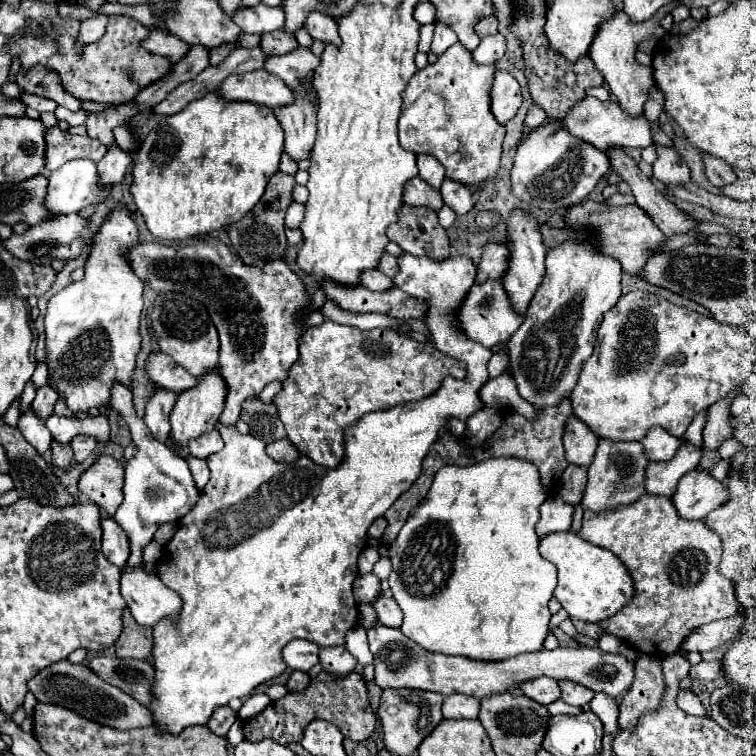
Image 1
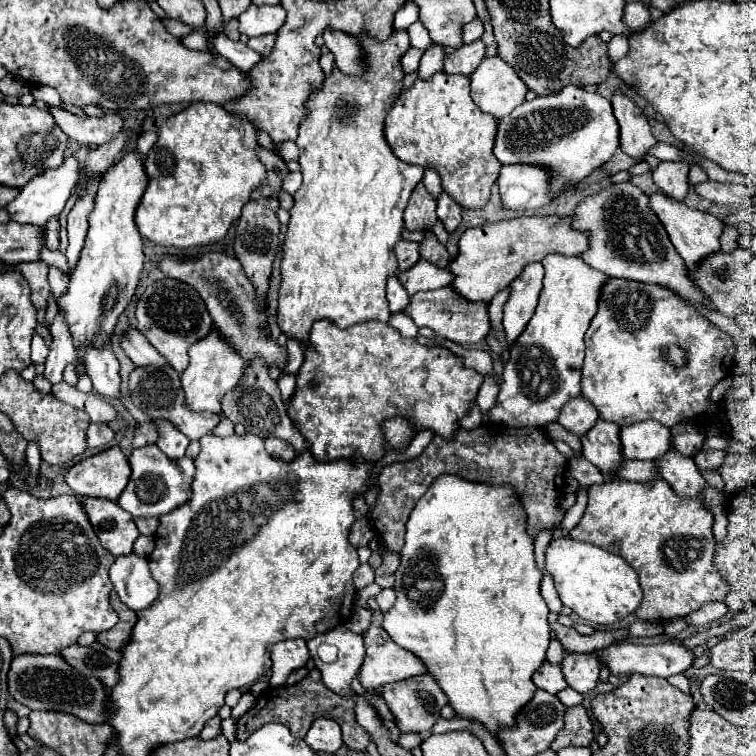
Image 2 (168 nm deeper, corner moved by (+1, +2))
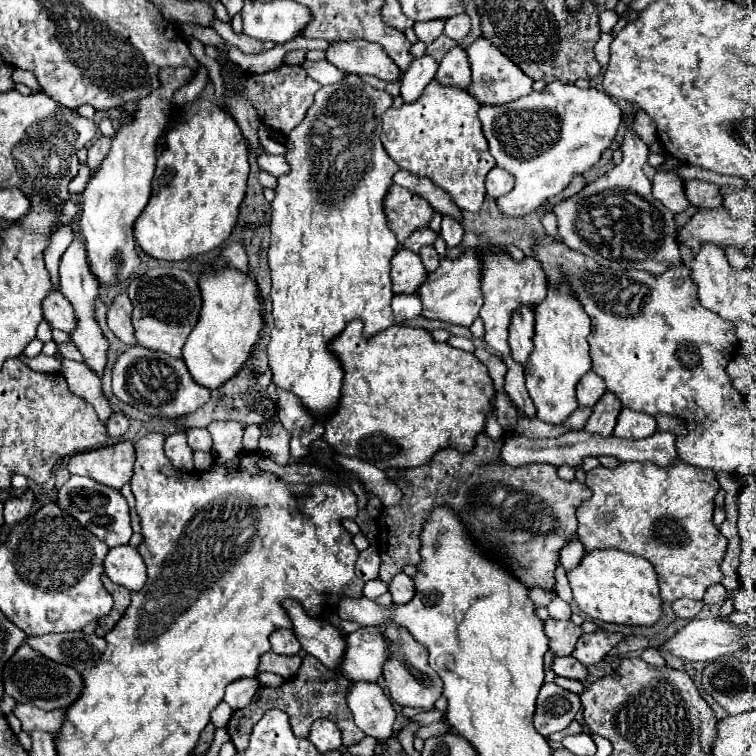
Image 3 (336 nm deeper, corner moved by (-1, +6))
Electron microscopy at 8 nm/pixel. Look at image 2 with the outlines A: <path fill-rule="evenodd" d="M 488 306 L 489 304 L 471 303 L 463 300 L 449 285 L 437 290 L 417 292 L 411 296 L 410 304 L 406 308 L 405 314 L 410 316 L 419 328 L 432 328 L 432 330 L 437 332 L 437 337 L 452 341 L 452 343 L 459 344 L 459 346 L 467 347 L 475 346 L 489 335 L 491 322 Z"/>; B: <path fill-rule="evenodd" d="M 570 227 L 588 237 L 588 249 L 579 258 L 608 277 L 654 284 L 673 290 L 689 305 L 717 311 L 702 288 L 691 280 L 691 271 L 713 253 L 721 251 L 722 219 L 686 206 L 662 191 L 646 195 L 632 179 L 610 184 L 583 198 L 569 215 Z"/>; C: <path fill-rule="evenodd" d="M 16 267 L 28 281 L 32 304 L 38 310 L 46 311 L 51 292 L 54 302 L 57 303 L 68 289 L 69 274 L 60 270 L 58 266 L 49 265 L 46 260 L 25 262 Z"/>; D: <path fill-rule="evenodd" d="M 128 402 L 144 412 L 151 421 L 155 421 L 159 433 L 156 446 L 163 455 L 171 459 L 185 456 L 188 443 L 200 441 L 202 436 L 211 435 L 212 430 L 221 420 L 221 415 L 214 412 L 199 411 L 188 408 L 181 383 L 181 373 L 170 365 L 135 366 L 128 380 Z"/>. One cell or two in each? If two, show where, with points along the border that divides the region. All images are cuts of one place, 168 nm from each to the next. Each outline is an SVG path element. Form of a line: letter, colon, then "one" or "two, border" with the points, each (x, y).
A: one
B: two, border (649, 195), (648, 206), (661, 221), (671, 244), (690, 271)
C: two, border (48, 264), (46, 276), (48, 288), (51, 291)
D: two, border (155, 421), (164, 418), (190, 441)

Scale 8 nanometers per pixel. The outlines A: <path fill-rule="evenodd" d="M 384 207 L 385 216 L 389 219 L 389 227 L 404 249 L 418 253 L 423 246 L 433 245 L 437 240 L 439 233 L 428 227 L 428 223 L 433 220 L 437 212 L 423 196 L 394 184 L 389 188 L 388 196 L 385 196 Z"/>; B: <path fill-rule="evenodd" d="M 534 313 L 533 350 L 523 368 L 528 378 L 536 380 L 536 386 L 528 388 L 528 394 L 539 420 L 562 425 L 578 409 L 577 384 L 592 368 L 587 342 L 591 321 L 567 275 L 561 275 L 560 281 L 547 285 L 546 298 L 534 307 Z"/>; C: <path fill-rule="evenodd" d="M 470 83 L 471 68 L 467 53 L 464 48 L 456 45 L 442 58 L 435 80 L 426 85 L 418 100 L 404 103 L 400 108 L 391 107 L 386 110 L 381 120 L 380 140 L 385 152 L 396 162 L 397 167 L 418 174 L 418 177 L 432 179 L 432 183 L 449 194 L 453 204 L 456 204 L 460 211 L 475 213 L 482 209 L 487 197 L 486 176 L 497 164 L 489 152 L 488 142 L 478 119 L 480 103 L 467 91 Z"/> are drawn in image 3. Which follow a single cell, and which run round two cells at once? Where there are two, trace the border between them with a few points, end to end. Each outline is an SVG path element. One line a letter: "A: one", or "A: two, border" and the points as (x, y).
A: two, border (427, 226), (416, 229), (403, 242), (403, 245)
B: one
C: two, border (435, 79), (447, 86), (466, 89)

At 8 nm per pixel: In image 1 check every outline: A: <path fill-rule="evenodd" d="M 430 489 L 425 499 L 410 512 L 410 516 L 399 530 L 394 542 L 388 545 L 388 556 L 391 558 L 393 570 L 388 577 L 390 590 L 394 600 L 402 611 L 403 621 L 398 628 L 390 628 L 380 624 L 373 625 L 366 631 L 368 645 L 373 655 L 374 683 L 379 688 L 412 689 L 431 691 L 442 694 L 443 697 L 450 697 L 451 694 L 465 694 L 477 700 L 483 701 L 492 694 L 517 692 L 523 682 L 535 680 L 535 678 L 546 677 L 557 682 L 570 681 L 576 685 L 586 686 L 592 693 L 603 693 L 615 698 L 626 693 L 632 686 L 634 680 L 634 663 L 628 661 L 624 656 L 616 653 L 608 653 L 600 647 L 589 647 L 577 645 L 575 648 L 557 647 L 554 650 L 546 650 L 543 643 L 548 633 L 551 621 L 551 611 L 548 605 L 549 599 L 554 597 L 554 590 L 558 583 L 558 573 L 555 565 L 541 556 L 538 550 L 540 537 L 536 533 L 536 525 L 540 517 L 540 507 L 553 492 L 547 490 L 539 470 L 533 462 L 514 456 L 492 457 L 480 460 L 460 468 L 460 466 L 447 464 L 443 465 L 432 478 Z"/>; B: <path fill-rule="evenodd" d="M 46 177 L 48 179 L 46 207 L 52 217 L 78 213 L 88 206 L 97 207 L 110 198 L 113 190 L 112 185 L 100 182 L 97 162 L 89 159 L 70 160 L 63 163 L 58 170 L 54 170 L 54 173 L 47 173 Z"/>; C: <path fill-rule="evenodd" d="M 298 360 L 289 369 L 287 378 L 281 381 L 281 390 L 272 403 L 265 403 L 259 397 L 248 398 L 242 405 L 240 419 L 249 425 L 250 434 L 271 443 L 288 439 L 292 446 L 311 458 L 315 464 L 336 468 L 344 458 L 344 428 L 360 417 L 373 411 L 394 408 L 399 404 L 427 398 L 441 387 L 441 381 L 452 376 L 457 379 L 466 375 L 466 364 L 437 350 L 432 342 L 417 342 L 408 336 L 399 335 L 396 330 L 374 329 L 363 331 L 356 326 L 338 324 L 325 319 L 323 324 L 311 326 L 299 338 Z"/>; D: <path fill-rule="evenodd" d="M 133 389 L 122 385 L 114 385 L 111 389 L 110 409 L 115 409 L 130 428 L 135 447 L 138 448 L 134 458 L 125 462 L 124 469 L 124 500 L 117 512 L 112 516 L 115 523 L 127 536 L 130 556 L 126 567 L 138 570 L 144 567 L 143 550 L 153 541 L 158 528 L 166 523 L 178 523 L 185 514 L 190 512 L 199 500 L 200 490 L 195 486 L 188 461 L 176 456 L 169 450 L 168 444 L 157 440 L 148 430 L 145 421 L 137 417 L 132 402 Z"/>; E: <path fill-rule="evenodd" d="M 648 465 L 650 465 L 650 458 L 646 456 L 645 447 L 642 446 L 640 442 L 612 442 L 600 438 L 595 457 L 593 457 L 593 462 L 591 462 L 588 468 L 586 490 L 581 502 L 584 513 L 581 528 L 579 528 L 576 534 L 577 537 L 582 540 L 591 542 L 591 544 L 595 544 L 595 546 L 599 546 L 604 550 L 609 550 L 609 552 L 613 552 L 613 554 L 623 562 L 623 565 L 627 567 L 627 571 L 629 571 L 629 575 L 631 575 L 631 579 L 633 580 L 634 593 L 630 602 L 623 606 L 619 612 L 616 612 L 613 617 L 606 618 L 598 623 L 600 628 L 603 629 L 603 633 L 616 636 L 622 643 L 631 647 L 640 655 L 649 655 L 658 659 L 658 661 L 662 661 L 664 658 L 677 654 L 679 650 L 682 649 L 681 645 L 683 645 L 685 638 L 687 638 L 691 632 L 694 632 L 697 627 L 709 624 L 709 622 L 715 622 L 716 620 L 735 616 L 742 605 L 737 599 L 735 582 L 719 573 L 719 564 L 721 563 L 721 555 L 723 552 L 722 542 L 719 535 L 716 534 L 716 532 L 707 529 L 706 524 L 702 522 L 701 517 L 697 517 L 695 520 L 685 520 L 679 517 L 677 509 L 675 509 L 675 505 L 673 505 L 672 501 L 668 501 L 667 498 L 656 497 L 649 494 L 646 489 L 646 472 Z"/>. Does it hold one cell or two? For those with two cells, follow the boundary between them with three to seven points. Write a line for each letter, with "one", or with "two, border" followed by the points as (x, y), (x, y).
A: two, border (400, 629), (430, 651), (465, 655), (481, 660), (499, 660), (542, 648)
B: one
C: two, border (273, 403), (278, 419), (285, 430), (286, 438)
D: one
E: two, border (648, 493), (630, 505), (601, 512), (584, 511)

